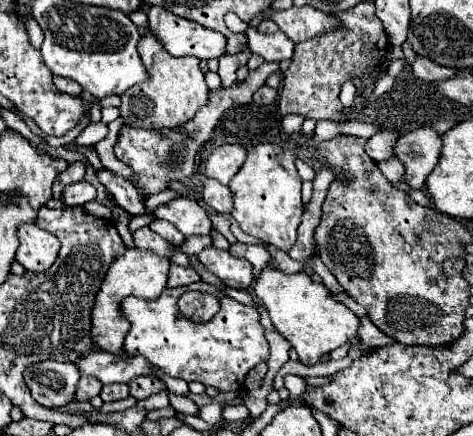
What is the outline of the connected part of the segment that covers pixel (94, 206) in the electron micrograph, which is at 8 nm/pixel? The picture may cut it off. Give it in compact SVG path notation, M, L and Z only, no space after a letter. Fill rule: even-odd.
M96 200L88 202L81 207L88 213L100 217L104 220L114 220L111 210L107 206L100 204Z

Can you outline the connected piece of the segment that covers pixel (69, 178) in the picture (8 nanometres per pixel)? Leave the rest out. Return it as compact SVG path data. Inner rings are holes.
M69 164L69 168L57 176L59 180L57 180L57 184L53 186L53 198L61 200L63 188L69 186L69 184L75 184L75 182L79 182L79 180L83 180L83 176L85 176L85 166L83 166L83 164Z

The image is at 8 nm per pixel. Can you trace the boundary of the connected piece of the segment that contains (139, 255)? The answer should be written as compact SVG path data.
M131 248L127 250L123 256L119 256L111 266L109 272L97 292L95 298L95 308L93 308L93 340L99 348L111 352L111 354L123 354L121 346L123 346L123 338L129 330L129 324L123 322L123 316L119 312L119 302L125 296L141 296L141 298L157 298L165 286L167 286L167 274L169 274L169 266L171 260L167 256L159 256L153 250L139 250L139 248Z

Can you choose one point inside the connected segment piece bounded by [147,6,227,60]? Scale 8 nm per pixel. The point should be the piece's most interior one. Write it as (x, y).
(179, 37)

